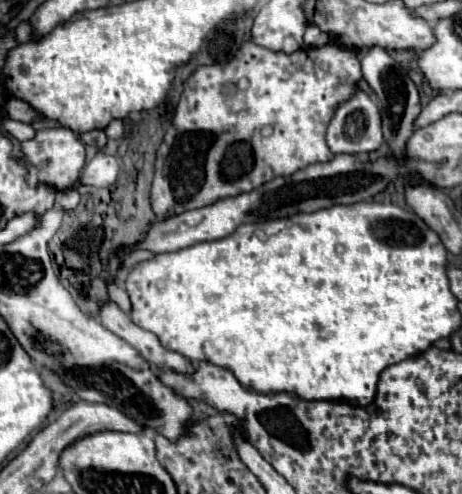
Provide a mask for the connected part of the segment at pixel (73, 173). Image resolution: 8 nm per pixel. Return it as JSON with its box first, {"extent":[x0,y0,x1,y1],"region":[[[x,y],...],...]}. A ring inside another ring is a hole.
{"extent":[21,128,85,190],"region":[[[69,128],[37,130],[35,138],[29,142],[23,142],[21,146],[25,154],[23,164],[29,170],[27,182],[31,186],[47,182],[47,184],[57,186],[59,190],[65,190],[79,178],[79,170],[83,168],[83,162],[85,162],[85,146]]]}

